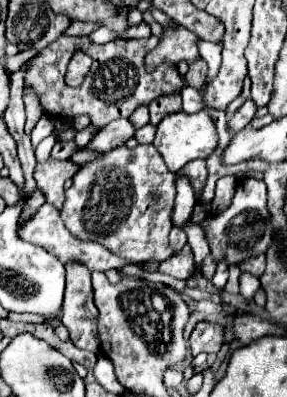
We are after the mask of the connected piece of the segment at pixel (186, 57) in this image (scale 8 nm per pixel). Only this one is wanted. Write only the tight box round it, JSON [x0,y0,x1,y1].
[145,25,201,71]

